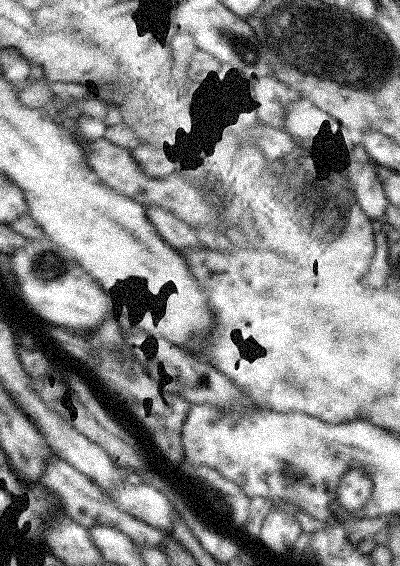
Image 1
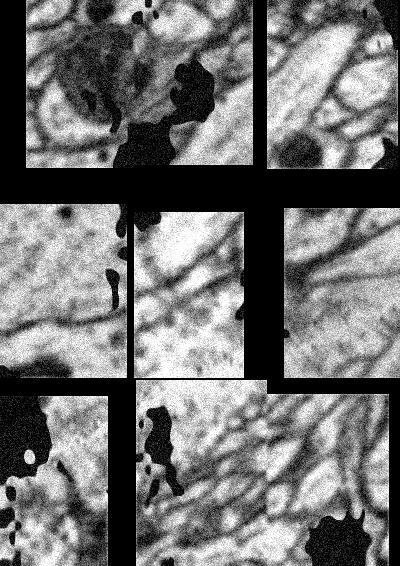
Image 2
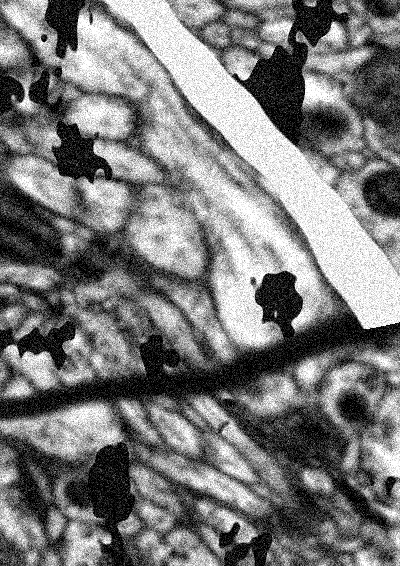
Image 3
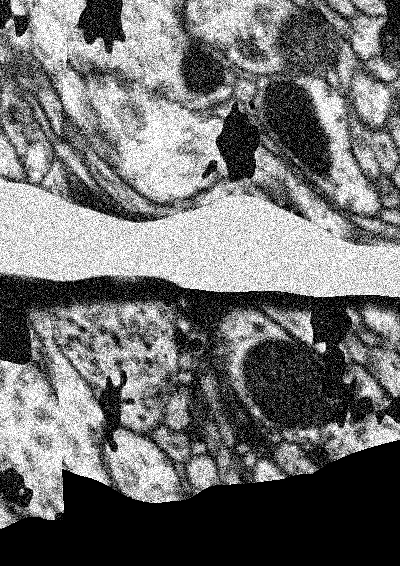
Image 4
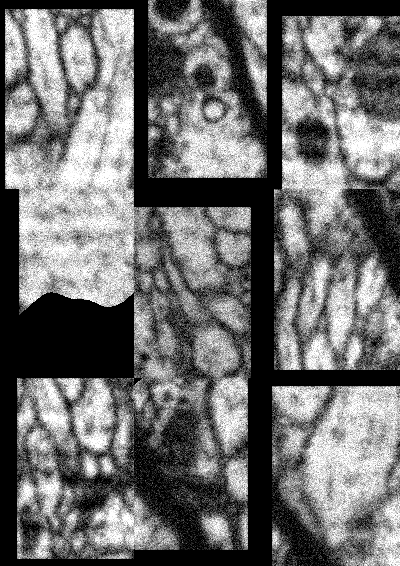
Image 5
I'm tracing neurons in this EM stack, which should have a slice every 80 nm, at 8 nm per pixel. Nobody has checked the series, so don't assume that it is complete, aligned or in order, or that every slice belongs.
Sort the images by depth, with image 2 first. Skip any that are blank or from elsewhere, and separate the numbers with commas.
2, 1, 5, 3, 4

